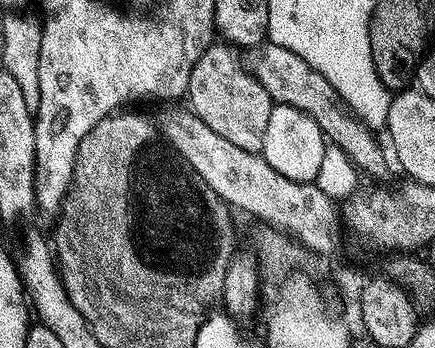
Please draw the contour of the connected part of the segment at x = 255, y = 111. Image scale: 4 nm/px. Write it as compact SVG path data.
M228 43L210 44L208 50L199 58L199 62L195 62L195 70L191 70L187 104L200 120L207 122L207 126L211 126L211 130L215 130L215 134L227 138L227 142L248 152L260 152L263 146L263 134L267 134L267 118L271 118L274 103L267 94L267 90L263 90L261 83L243 63L242 57L240 60L237 55L239 55L238 49Z

